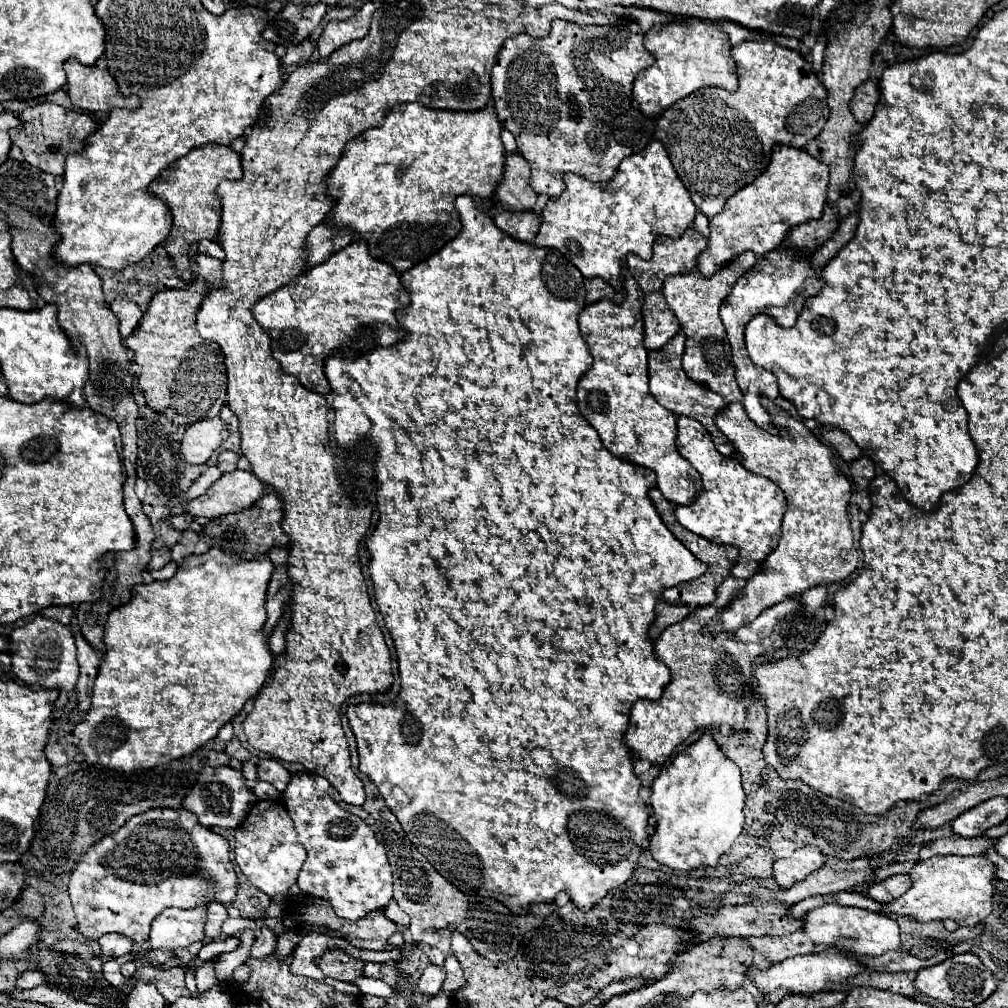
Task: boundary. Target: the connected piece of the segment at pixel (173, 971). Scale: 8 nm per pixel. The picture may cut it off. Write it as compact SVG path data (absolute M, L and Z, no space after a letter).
M150 966L140 968L140 978L146 982L154 982L160 994L166 998L166 1004L174 1004L178 998L188 996L188 988L184 986L184 968L174 966L168 970L154 970Z

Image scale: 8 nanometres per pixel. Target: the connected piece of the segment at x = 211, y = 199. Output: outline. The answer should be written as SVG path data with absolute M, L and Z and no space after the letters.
M208 144L172 162L150 184L148 188L150 194L164 200L172 212L172 230L168 240L162 244L162 248L176 264L186 260L188 248L192 242L198 242L202 238L208 238L208 240L216 238L220 228L220 204L216 198L216 186L220 184L220 180L234 180L240 176L242 176L240 156L228 146Z

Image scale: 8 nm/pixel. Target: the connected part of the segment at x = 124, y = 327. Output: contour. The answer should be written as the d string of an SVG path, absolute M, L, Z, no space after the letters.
M114 300L110 304L110 310L114 312L114 316L120 322L120 334L122 334L122 338L130 336L132 330L138 326L140 318L142 318L140 306L134 304L134 302L130 302L130 300Z

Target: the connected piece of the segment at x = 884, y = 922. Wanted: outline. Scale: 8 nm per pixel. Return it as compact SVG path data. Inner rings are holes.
M824 904L820 908L814 908L804 916L804 932L814 944L838 944L840 948L854 950L861 956L880 956L889 950L900 950L900 930L896 920L862 908L836 904Z

